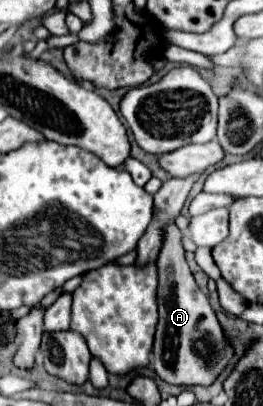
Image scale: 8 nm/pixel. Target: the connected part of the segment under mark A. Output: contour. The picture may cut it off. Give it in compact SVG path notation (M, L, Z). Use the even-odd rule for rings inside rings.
M175 224L167 226L165 246L157 258L159 266L159 324L153 344L155 374L173 386L211 386L231 362L235 350L229 344L207 296L199 290L181 246L181 232Z

